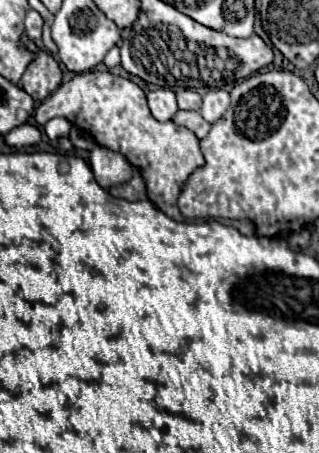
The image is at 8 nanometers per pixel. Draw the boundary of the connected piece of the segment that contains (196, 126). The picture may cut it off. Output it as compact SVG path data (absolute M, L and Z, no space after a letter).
M177 111L171 121L175 125L181 125L181 127L191 129L199 139L203 139L209 133L209 129L211 129L211 125L197 111Z

